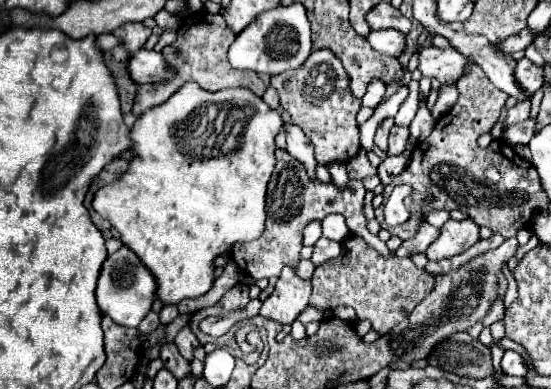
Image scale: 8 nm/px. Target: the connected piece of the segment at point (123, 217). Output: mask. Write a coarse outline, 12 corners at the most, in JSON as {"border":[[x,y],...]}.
{"border":[[184,84],[92,208],[156,278],[206,294],[262,234],[278,110]]}

